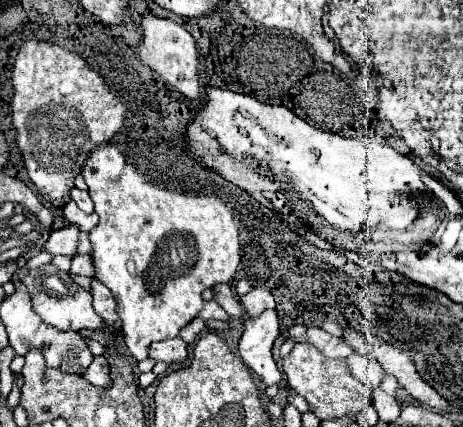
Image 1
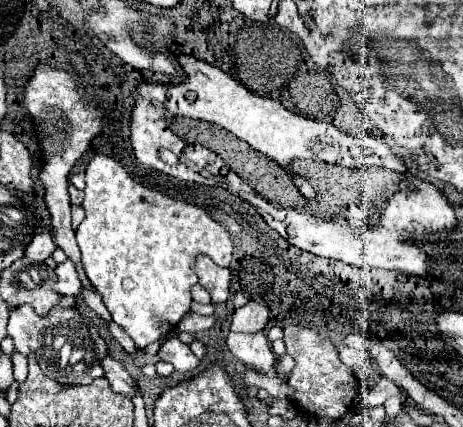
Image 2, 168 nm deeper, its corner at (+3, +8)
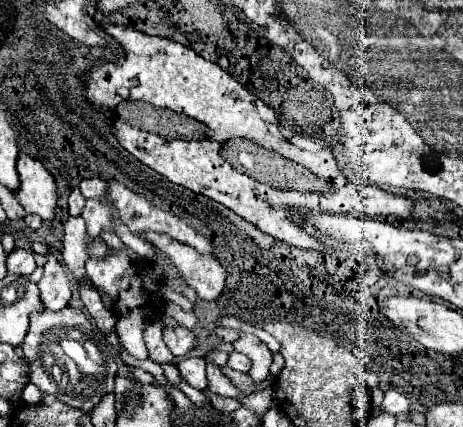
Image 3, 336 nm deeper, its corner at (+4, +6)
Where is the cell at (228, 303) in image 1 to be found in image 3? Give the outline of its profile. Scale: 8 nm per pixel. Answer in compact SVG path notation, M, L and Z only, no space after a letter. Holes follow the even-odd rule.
M145 234L149 242L161 248L181 270L187 284L195 288L201 300L217 300L225 288L225 268L207 256L201 256L195 248L169 238L167 234Z

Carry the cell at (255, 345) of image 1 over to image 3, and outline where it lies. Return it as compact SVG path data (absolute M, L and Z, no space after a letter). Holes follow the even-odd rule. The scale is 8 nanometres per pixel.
M231 352L229 354L229 362L227 362L231 368L235 368L235 370L239 370L239 372L247 372L249 370L249 366L251 366L251 362L249 362L249 358L245 358L245 354L239 354L239 352Z

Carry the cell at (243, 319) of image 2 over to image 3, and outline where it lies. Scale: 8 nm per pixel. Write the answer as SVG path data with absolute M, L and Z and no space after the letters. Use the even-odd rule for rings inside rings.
M239 332L239 338L233 342L233 348L245 356L251 358L253 366L251 370L247 372L251 378L253 378L253 384L259 384L267 378L267 372L269 372L269 366L273 362L273 354L271 350L267 348L267 344L263 344L257 336L253 334L247 334L247 332Z

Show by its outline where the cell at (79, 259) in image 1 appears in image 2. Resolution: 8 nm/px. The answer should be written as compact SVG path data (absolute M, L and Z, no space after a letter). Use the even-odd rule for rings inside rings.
M70 260L62 262L56 266L56 284L54 284L54 292L60 296L78 296L82 290L82 284L78 280L78 274L74 272L74 264L70 264Z

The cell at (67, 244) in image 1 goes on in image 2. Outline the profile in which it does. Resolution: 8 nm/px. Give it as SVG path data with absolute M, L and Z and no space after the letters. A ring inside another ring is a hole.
M44 230L40 234L34 234L34 238L30 240L30 244L24 250L24 256L30 258L32 262L44 262L52 252L54 252L54 240L52 240L52 232Z

